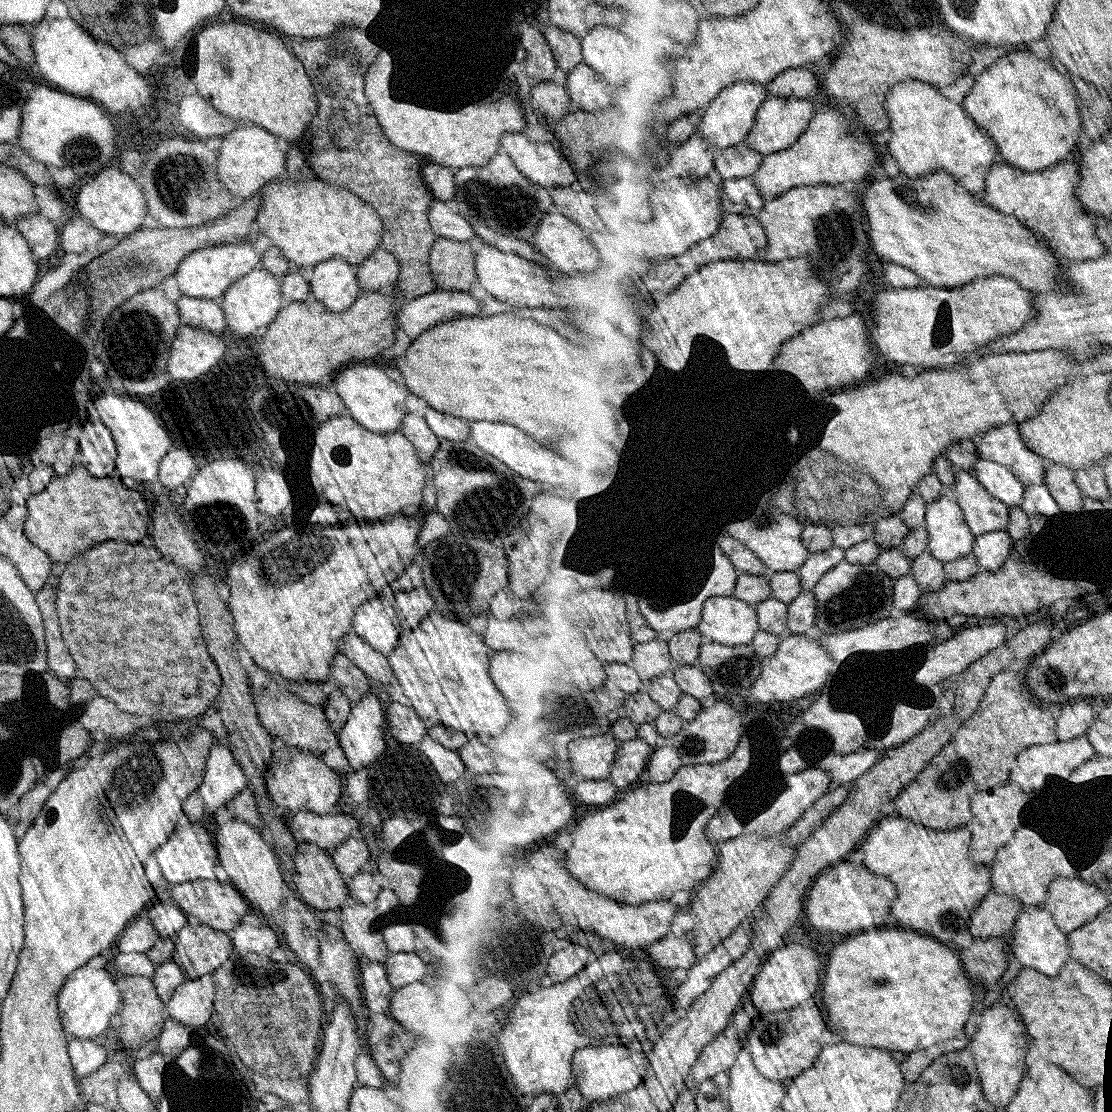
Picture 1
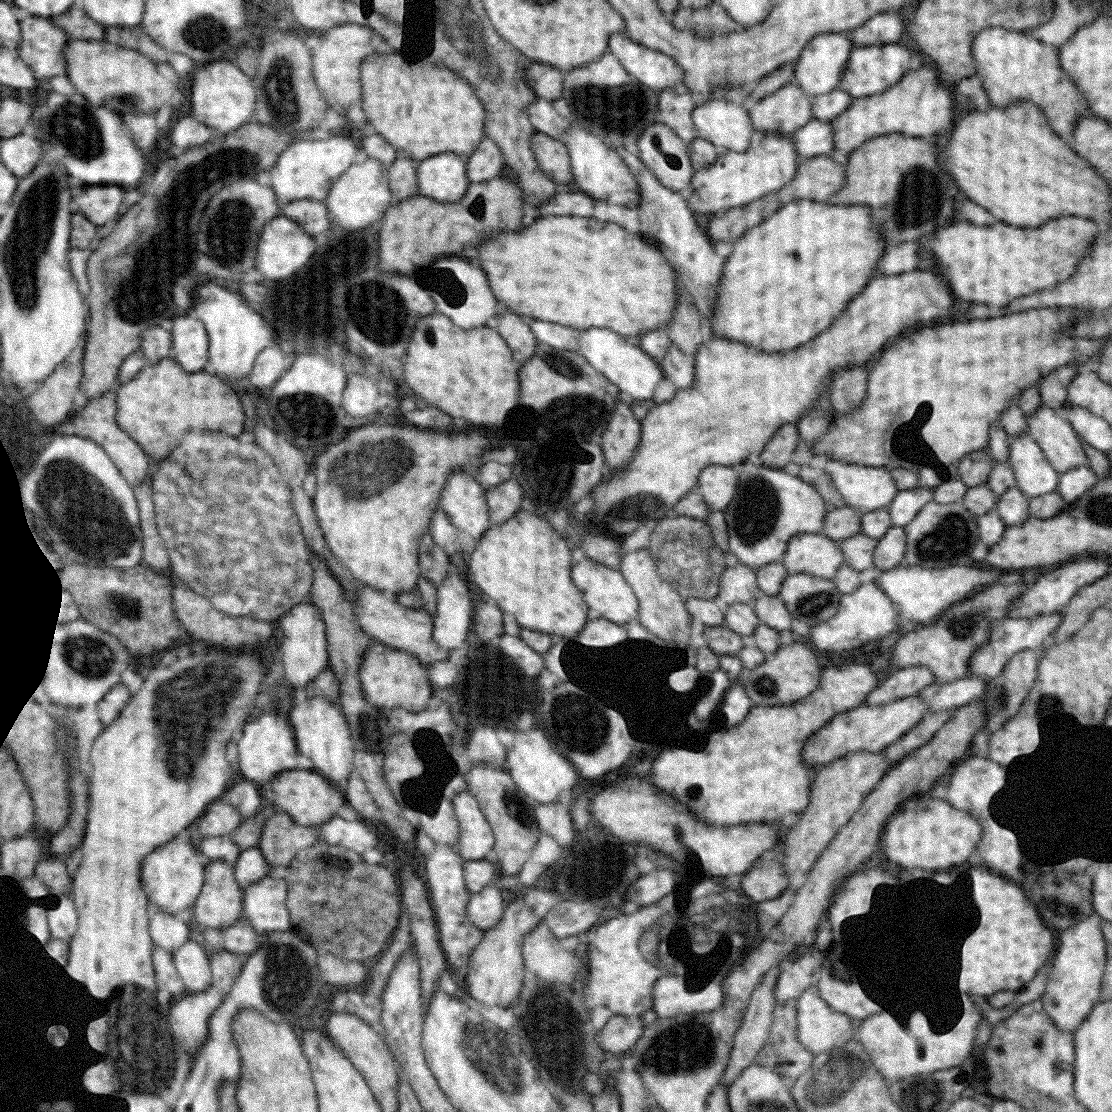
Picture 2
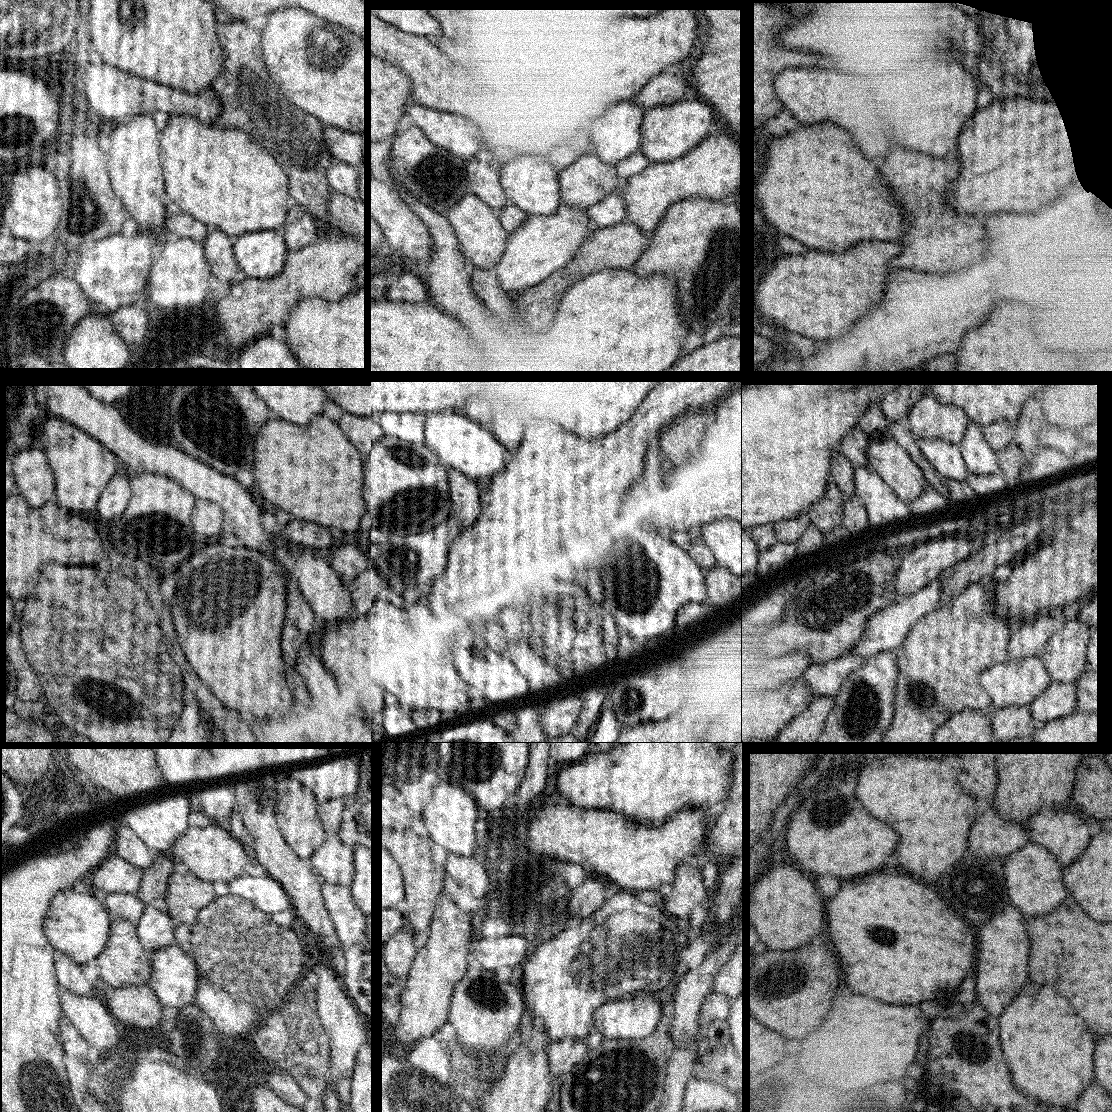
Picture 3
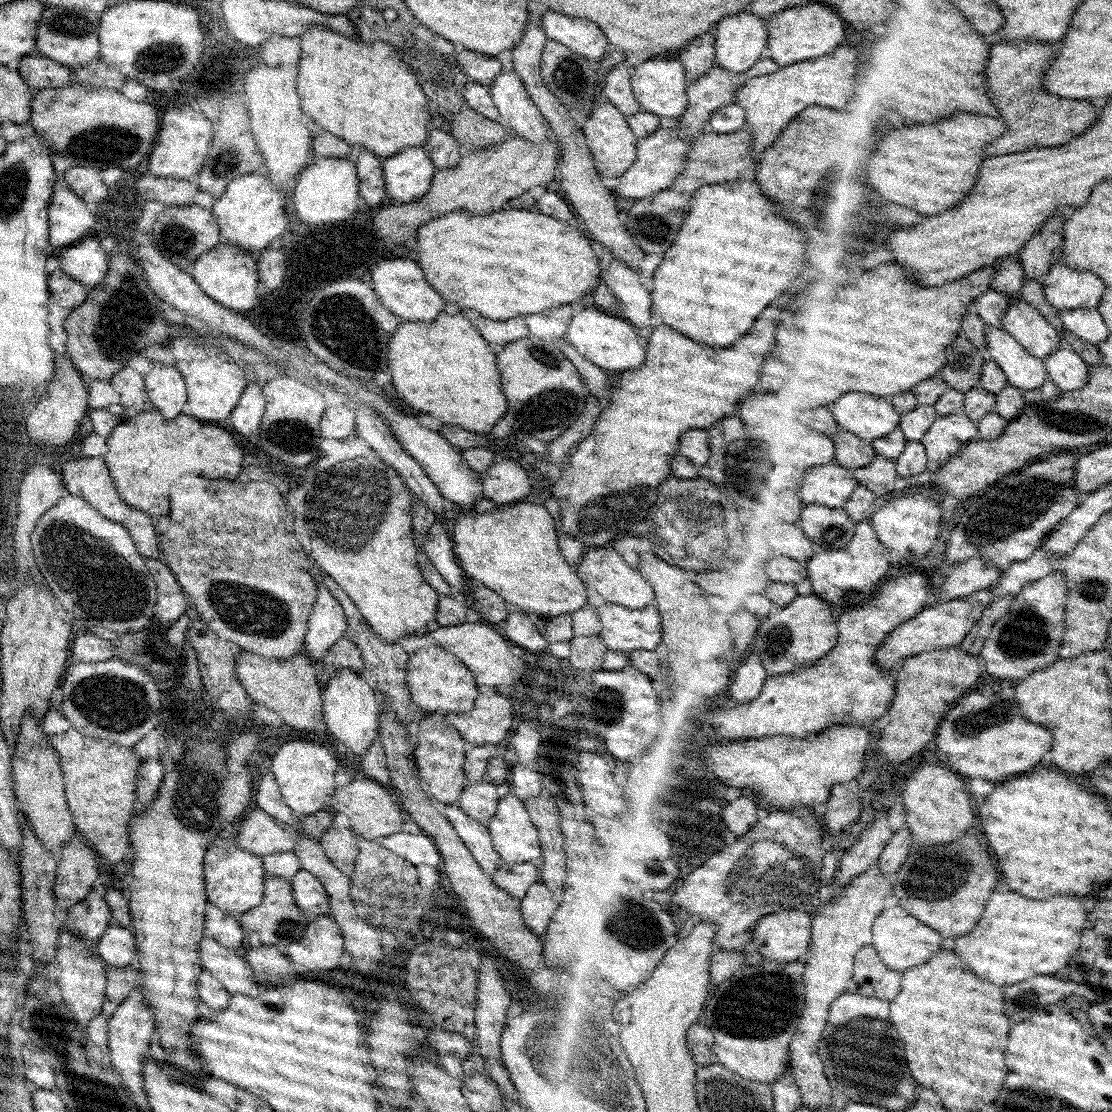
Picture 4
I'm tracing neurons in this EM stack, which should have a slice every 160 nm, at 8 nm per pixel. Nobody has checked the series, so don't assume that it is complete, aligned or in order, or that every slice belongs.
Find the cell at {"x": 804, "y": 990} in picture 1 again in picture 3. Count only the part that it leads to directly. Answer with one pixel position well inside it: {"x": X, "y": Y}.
{"x": 784, "y": 908}

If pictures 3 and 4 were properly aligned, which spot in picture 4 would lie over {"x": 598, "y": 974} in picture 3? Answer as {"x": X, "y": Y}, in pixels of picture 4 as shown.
{"x": 737, "y": 897}

